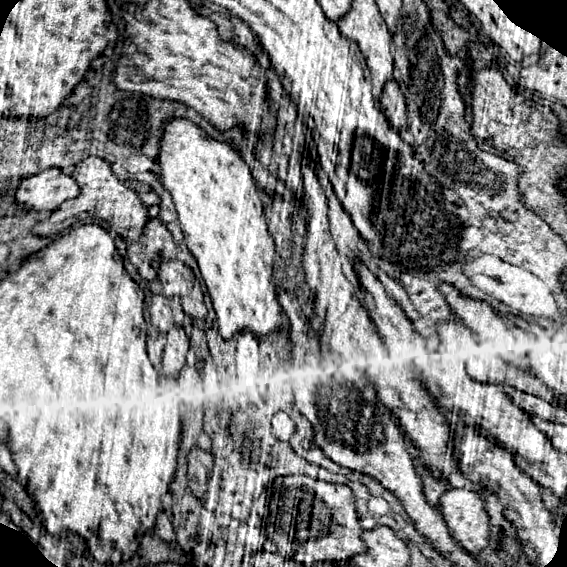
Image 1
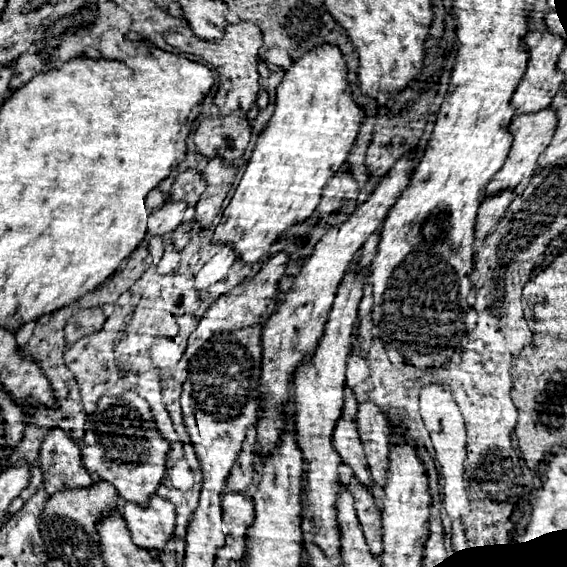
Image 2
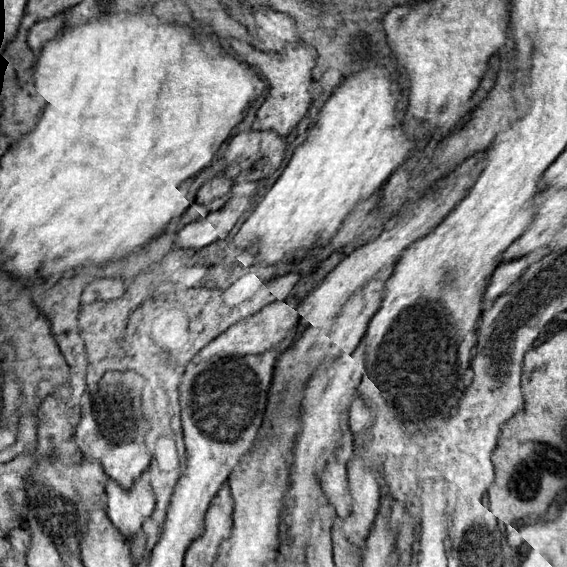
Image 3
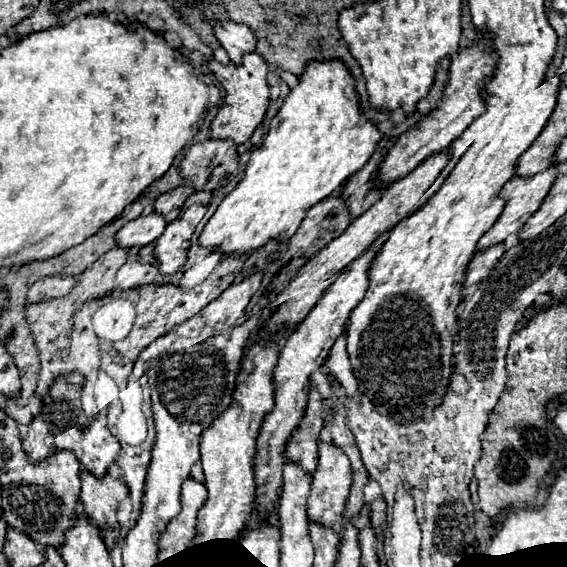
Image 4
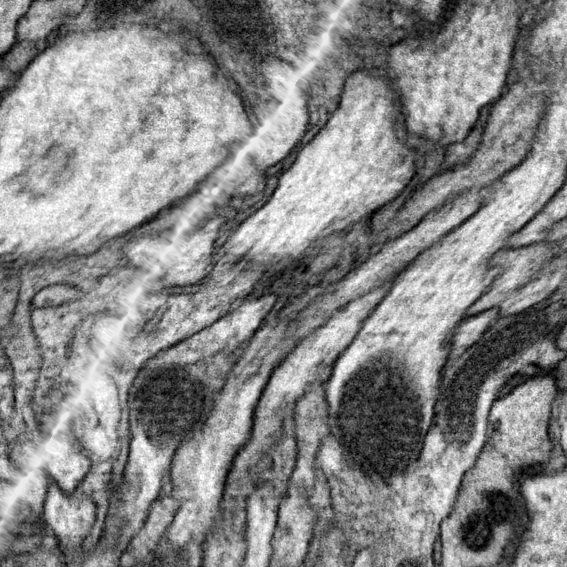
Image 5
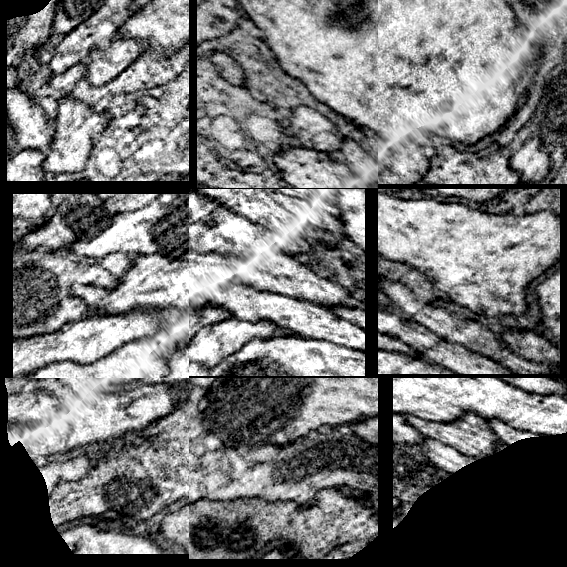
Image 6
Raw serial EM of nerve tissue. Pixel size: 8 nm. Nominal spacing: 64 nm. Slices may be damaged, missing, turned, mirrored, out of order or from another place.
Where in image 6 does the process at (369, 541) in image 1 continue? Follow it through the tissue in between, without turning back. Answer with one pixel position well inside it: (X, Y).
(28, 198)

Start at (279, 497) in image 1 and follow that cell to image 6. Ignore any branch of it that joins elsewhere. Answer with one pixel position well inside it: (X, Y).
(78, 127)

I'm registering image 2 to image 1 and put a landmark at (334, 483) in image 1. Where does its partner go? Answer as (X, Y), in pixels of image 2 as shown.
(171, 434)

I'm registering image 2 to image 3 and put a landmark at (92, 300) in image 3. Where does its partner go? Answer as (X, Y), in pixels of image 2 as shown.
(75, 330)

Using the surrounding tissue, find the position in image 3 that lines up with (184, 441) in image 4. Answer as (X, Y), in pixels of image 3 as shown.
(213, 459)

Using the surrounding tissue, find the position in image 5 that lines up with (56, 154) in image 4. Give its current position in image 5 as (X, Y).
(80, 163)

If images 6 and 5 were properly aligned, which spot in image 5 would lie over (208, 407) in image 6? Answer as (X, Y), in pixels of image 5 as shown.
(364, 474)

